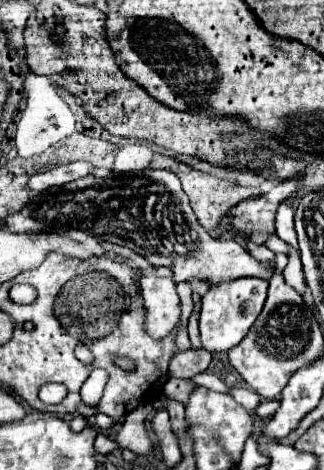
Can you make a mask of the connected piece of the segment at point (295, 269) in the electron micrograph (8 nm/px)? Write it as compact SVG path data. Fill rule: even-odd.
M288 245L288 265L284 269L284 279L290 283L290 287L298 289L298 293L304 293L304 271L300 265L300 253L292 245Z

